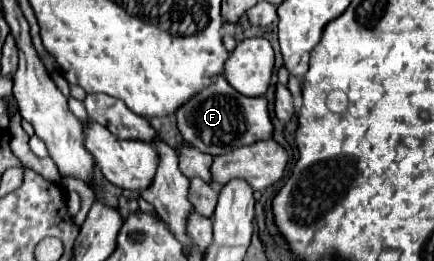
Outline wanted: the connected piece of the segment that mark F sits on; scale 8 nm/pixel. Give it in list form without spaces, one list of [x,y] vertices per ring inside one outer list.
[[[217,76],[217,80],[209,88],[205,88],[205,92],[201,92],[201,96],[195,96],[189,104],[185,104],[185,108],[179,108],[175,116],[181,136],[193,148],[211,156],[227,154],[235,148],[253,144],[257,140],[269,140],[273,136],[267,98],[243,96],[223,76]]]

